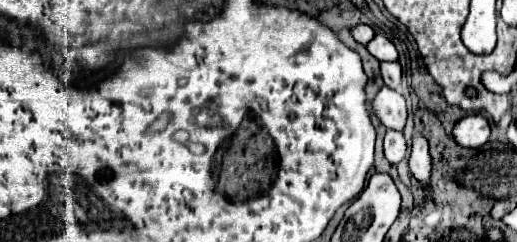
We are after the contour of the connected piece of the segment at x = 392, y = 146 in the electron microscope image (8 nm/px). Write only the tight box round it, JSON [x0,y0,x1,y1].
[383,131,407,165]

